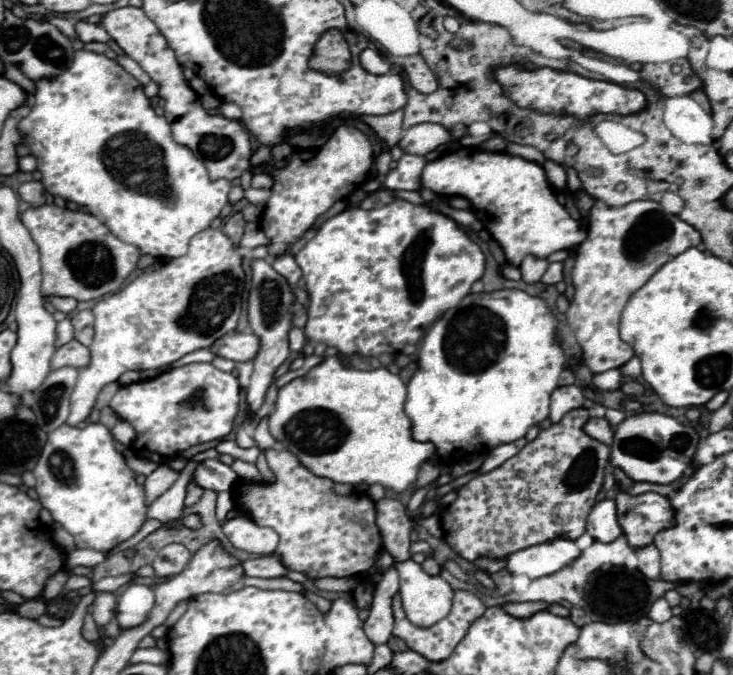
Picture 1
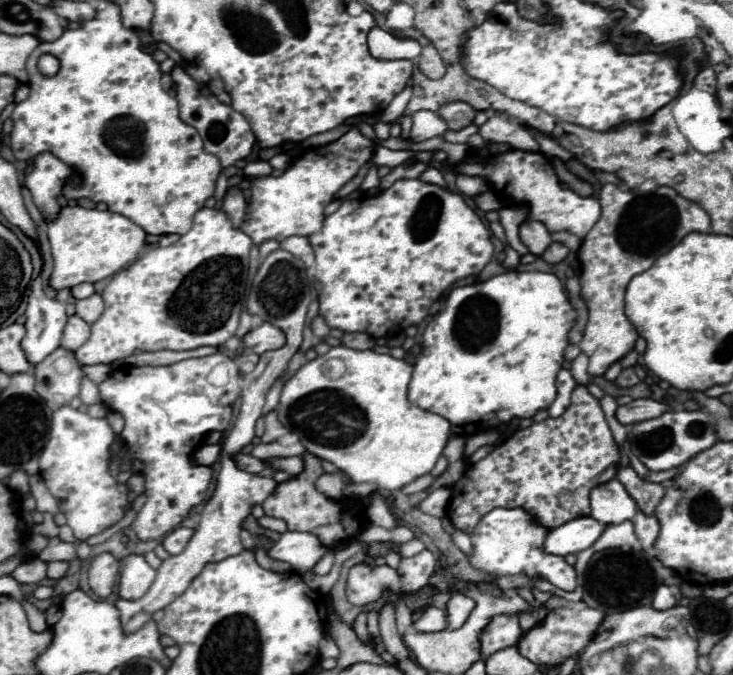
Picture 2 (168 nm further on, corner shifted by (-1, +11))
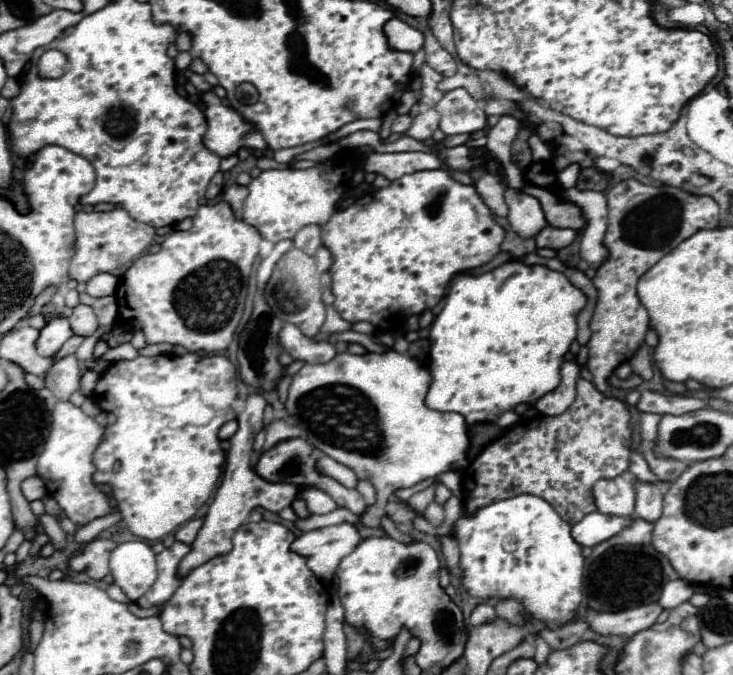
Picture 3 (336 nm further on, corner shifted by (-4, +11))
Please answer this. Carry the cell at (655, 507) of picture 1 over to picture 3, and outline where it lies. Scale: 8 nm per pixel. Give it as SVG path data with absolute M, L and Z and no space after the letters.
M633 451L631 453L631 463L629 463L629 471L633 473L633 477L641 483L657 483L657 477L653 477L653 473L649 471L645 459L641 457L641 453Z

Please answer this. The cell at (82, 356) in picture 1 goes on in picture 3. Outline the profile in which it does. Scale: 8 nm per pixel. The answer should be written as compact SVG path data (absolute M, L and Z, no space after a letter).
M77 305L69 317L69 323L71 323L71 329L75 335L79 337L89 337L97 331L99 323L97 323L97 317L93 313L93 309L89 309L87 305Z

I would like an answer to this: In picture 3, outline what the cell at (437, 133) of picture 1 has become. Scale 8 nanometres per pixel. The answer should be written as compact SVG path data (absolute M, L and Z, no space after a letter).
M429 107L429 109L425 109L423 113L417 115L417 119L413 121L413 125L411 125L411 129L407 131L407 135L413 137L413 139L423 141L423 139L429 139L429 137L435 133L437 127L439 127L437 111L435 111L433 107Z

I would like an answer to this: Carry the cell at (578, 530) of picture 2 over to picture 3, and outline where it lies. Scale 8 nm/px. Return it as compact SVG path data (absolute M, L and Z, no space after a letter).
M595 511L595 513L585 515L579 523L575 523L571 529L571 535L579 545L593 547L593 545L617 535L629 523L631 523L631 519L627 519L627 517L609 517L609 515Z

